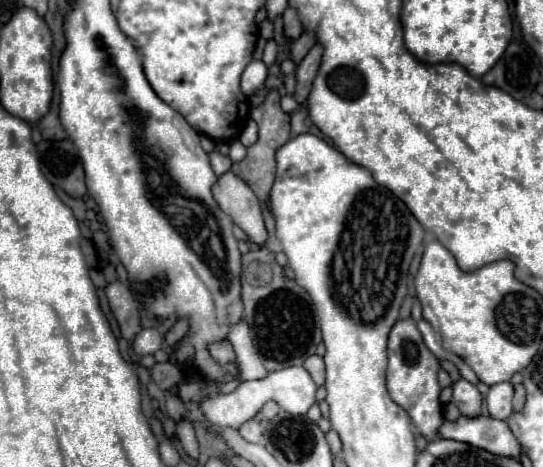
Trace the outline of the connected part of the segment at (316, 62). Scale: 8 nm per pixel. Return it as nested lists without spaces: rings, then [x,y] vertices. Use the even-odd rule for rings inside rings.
[[[316,42],[308,50],[308,54],[304,56],[304,60],[298,64],[298,68],[296,68],[296,80],[298,80],[298,84],[296,84],[296,96],[294,98],[300,104],[306,104],[306,98],[310,94],[312,82],[316,78],[318,68],[320,68],[320,58],[322,58],[322,44]]]

